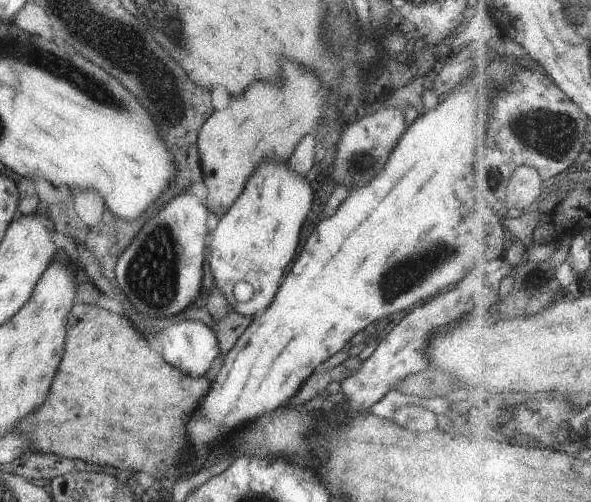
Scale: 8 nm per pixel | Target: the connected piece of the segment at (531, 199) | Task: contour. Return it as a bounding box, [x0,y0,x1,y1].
[506,167,543,211]

